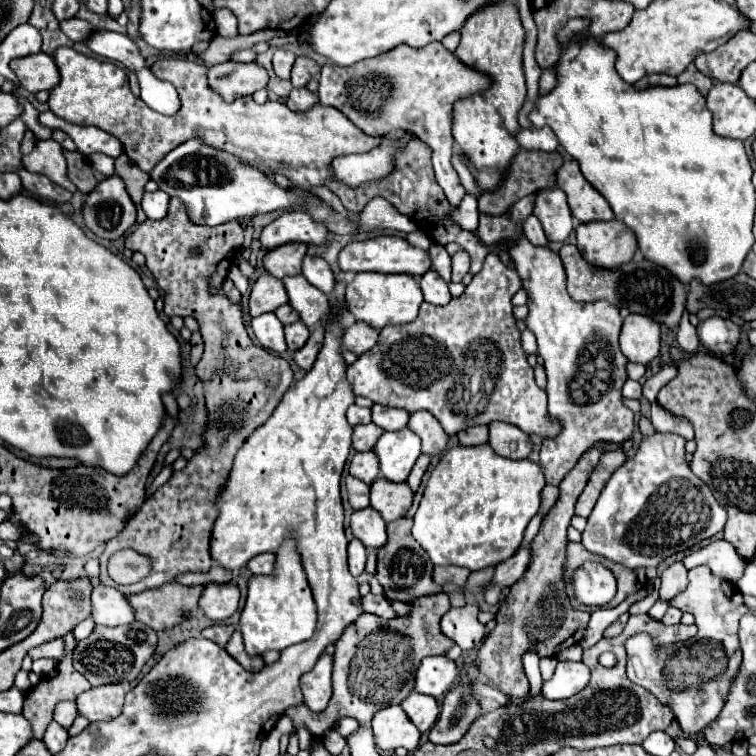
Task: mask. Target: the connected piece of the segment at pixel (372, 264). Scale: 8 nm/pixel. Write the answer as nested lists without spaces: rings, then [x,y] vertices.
[[[379,236],[363,242],[351,242],[339,252],[339,266],[343,272],[405,272],[411,276],[423,276],[431,270],[431,258],[427,250],[411,246],[405,238],[397,236]]]

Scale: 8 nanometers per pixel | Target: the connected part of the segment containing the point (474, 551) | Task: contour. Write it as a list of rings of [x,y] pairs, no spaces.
[[[489,444],[481,446],[455,446],[445,452],[441,462],[431,472],[425,486],[423,500],[415,514],[413,538],[425,548],[433,564],[453,564],[469,568],[471,572],[497,566],[505,558],[511,558],[523,540],[529,520],[541,506],[541,490],[545,488],[545,476],[539,464],[531,460],[509,460],[493,452]]]

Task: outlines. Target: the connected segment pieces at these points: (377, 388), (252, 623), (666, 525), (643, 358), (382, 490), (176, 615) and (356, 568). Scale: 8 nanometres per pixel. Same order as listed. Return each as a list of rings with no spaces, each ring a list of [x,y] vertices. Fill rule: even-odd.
[[[489,254],[477,276],[459,298],[453,298],[447,306],[435,306],[423,302],[417,320],[401,326],[385,326],[377,344],[359,356],[355,364],[347,368],[347,380],[357,396],[371,398],[375,404],[403,408],[407,412],[427,410],[453,436],[469,426],[491,424],[493,420],[509,422],[521,428],[529,436],[555,438],[561,426],[553,426],[547,412],[547,394],[535,384],[533,368],[527,364],[527,356],[521,348],[519,330],[513,318],[513,294],[521,288],[521,278],[513,268],[507,268],[497,254]]]
[[[293,536],[285,538],[275,552],[275,568],[269,576],[253,574],[249,578],[249,592],[245,610],[241,612],[241,634],[245,640],[245,650],[251,656],[259,656],[265,650],[283,650],[287,646],[305,642],[313,636],[317,612],[311,596],[311,588],[297,552],[297,542]]]
[[[653,434],[643,438],[637,454],[621,466],[603,488],[587,526],[583,546],[591,554],[629,568],[659,566],[667,556],[689,550],[723,530],[727,512],[685,462],[685,438]]]
[[[629,314],[623,322],[619,346],[631,362],[649,364],[661,350],[661,326],[653,318]]]
[[[377,478],[371,484],[371,506],[383,516],[385,522],[403,518],[411,508],[411,504],[413,492],[405,482],[393,484],[385,478]]]
[[[171,582],[155,590],[125,594],[125,600],[133,606],[135,620],[153,630],[165,630],[181,624],[185,614],[197,610],[201,590],[203,586],[181,586]]]
[[[353,538],[353,540],[349,542],[349,572],[351,572],[353,576],[363,574],[363,570],[365,570],[365,556],[367,556],[365,546],[361,544],[361,540]]]

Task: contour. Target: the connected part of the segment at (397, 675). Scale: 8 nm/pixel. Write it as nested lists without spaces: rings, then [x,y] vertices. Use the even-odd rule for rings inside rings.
[[[437,594],[415,600],[411,604],[409,616],[385,620],[367,612],[361,614],[357,622],[347,626],[341,640],[335,644],[335,686],[327,710],[315,714],[303,704],[285,710],[285,716],[293,720],[293,730],[305,726],[313,738],[323,738],[323,734],[343,716],[351,716],[361,724],[369,724],[375,712],[389,704],[399,704],[413,692],[413,680],[419,662],[425,656],[443,654],[453,646],[453,642],[439,632],[439,620],[449,608],[449,596]]]

